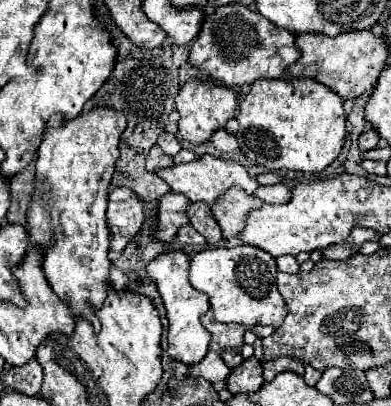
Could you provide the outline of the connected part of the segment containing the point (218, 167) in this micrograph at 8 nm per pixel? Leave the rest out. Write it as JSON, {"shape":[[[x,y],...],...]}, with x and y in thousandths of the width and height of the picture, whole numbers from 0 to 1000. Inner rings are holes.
{"shape":[[[535,379],[529,384],[514,384],[514,389],[494,394],[494,399],[478,399],[478,404],[453,404],[453,409],[437,409],[427,419],[407,419],[402,433],[417,438],[432,453],[437,473],[473,478],[488,498],[529,498],[540,507],[555,498],[555,488],[570,473],[581,473],[596,458],[616,458],[632,478],[647,478],[652,463],[662,458],[657,443],[642,438],[616,404],[606,404],[596,394],[550,389],[550,384],[535,384]]]}

